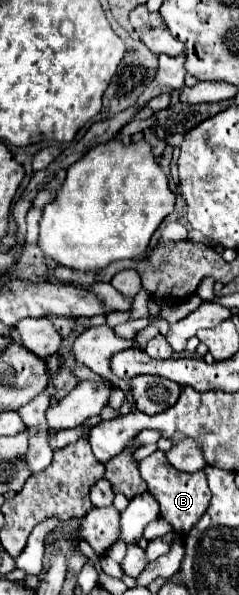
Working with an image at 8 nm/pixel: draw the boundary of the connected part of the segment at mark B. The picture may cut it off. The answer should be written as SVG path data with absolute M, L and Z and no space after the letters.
M155 451L153 455L145 457L139 463L139 471L141 471L141 477L147 481L151 495L161 505L161 517L173 525L175 533L179 533L179 535L189 533L193 529L195 521L199 521L199 517L203 517L203 513L207 511L207 505L211 501L211 491L207 487L205 473L203 471L195 471L195 473L177 471L173 465L167 463L167 457L163 451Z

